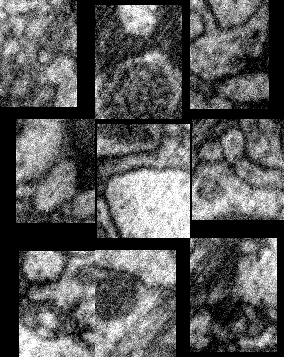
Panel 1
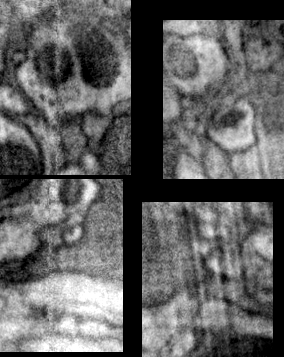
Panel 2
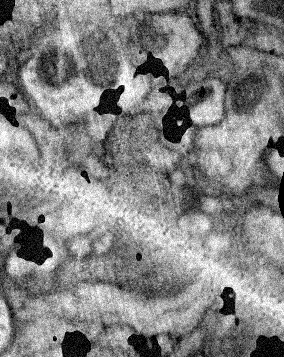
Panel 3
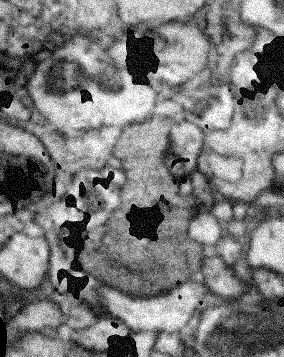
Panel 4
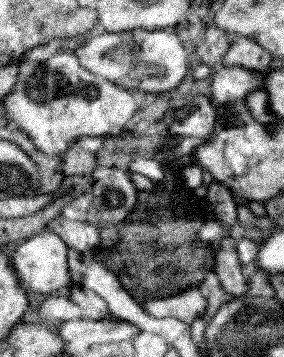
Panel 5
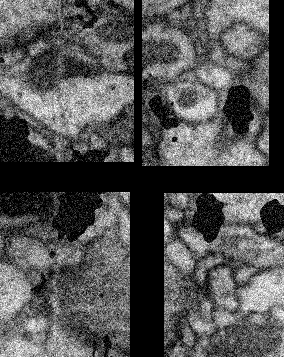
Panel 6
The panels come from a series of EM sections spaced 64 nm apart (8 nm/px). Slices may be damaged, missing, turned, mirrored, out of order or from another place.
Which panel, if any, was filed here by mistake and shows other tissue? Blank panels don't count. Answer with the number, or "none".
1

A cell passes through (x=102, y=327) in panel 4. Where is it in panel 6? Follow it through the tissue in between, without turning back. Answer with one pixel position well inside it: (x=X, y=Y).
(x=14, y=356)

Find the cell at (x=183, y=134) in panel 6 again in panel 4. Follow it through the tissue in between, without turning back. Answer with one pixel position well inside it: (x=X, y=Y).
(x=239, y=161)

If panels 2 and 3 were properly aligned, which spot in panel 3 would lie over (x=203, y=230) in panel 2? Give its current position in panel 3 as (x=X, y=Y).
(x=206, y=202)

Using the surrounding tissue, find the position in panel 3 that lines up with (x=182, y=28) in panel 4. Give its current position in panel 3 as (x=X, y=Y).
(x=173, y=23)

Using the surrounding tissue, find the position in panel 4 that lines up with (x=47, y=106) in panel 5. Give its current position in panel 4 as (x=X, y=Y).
(x=65, y=101)

